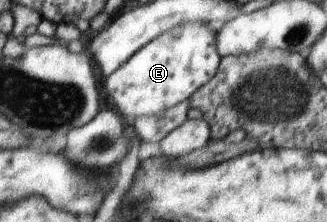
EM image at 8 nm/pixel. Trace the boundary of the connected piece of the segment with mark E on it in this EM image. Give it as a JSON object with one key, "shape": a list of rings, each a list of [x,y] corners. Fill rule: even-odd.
{"shape":[[[189,22],[162,33],[144,45],[125,65],[105,80],[107,95],[111,97],[118,111],[130,122],[139,116],[161,114],[162,111],[186,102],[199,87],[209,83],[219,71],[222,55],[218,51],[218,31],[213,31],[207,22]]]}

